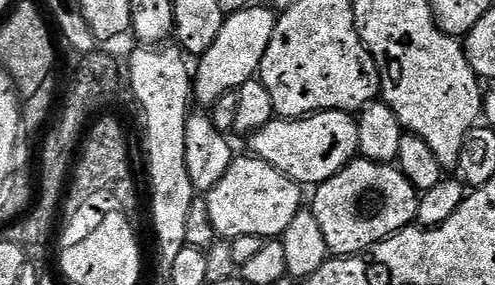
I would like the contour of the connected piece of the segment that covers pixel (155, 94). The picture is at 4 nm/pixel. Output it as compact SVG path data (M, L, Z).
M139 45L136 48L131 60L125 63L125 75L131 78L131 91L143 114L143 147L147 150L147 171L151 174L151 223L155 226L155 239L159 242L163 267L169 269L177 253L188 246L187 222L191 219L191 202L197 199L197 192L191 188L189 181L189 169L185 169L185 129L189 114L187 99L189 103L193 95L193 75L189 67L187 71L188 60L178 46Z

